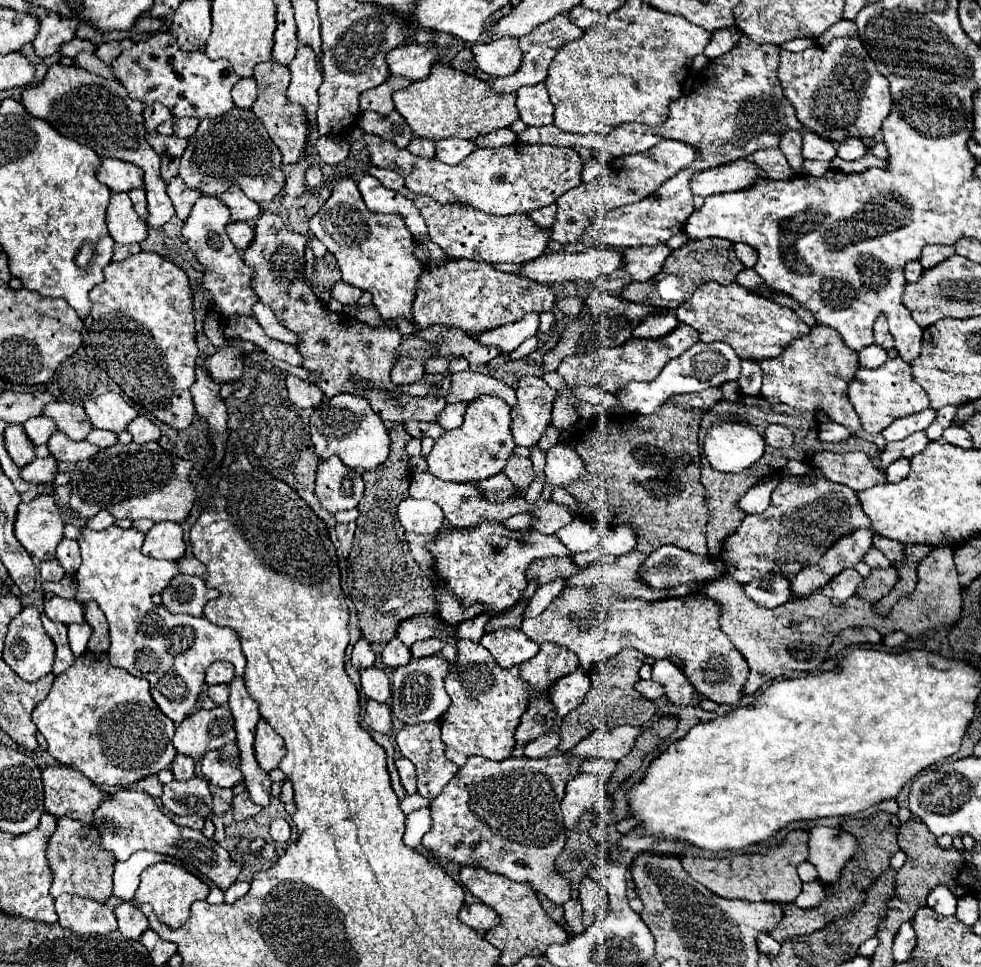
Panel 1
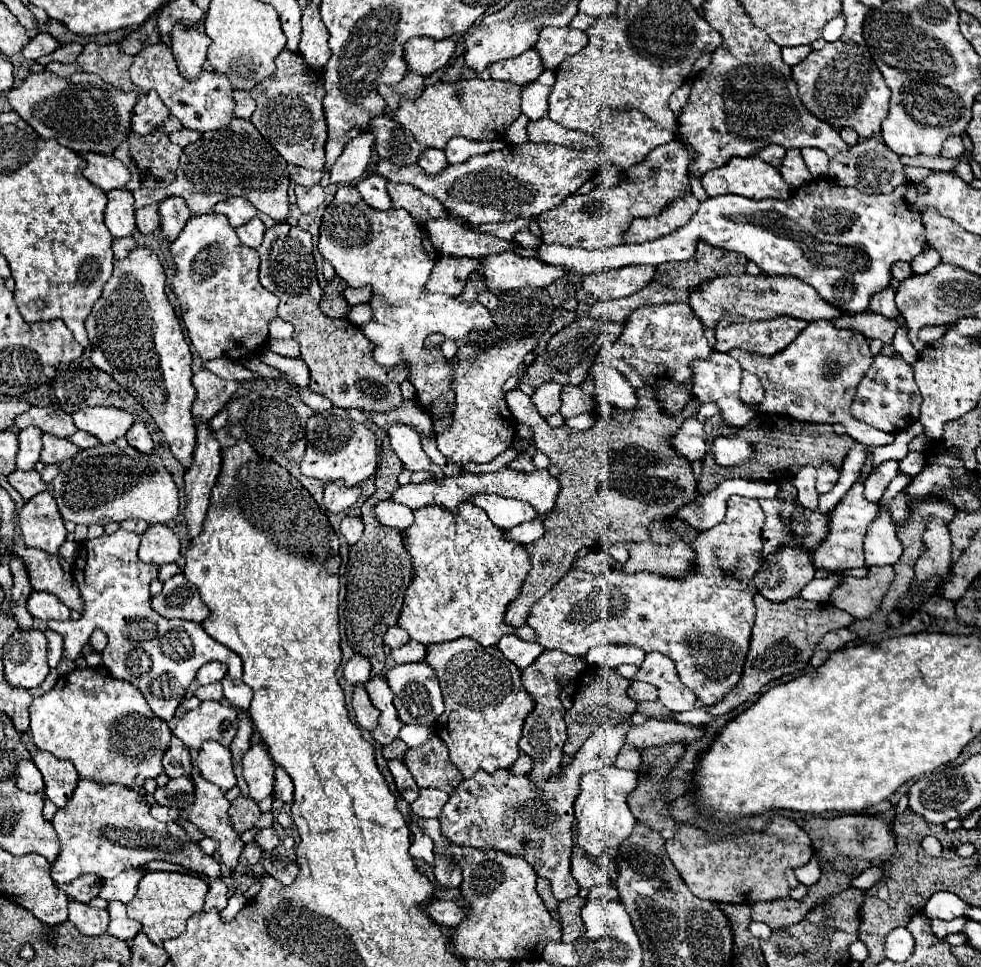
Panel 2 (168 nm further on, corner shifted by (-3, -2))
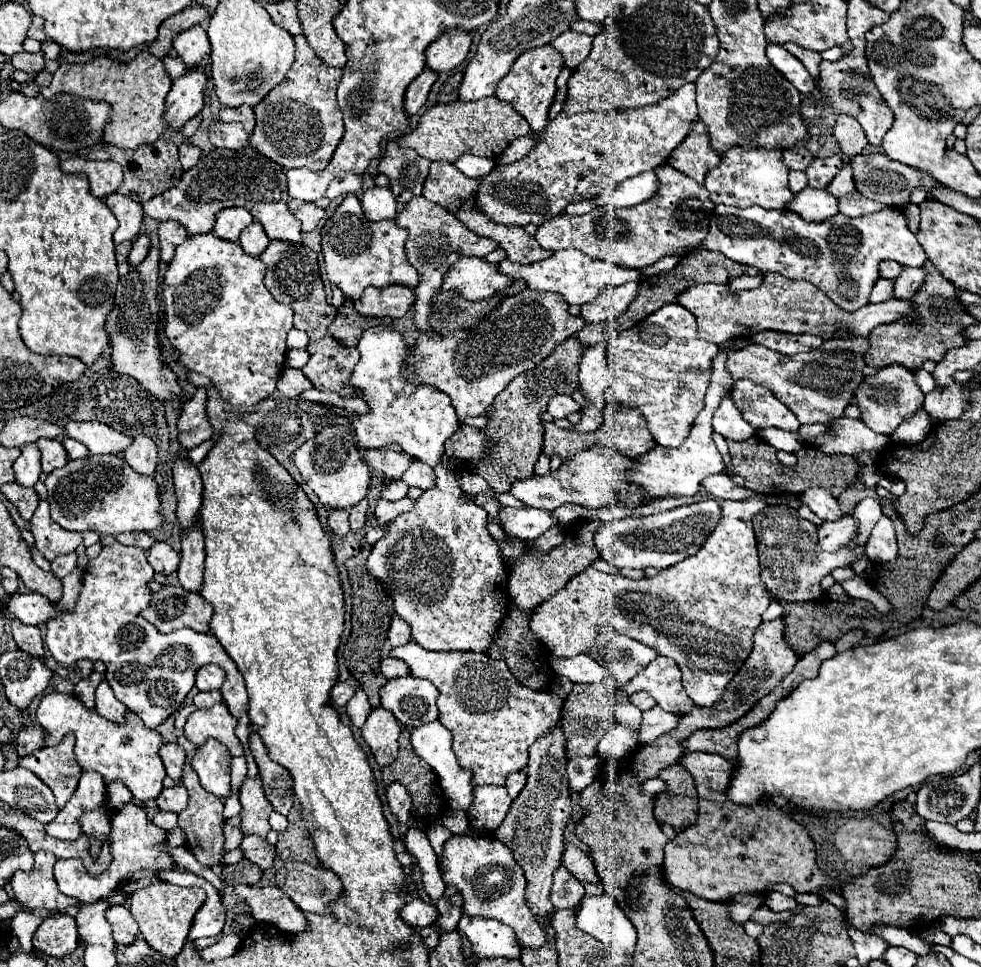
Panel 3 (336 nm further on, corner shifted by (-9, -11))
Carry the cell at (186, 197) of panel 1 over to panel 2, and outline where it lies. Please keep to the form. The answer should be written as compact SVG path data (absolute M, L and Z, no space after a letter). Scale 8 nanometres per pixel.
M169 197L159 205L159 217L161 217L161 231L165 239L171 243L183 231L185 221L191 217L191 211L187 209L181 197Z

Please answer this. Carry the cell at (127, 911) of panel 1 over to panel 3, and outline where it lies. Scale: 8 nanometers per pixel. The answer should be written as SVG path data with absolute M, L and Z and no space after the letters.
M111 906L107 910L107 920L111 924L115 942L119 942L121 946L131 946L139 936L137 922L133 920L131 912L125 906Z

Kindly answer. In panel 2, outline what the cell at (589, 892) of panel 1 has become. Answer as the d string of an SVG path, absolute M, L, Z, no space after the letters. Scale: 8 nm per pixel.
M573 851L573 855L571 855L571 875L585 889L609 883L607 873L593 859L585 857L581 851Z

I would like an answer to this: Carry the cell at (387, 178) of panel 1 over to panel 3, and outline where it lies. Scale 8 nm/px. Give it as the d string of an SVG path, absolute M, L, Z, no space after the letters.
M423 196L411 198L403 206L403 210L397 214L395 222L397 222L397 226L409 230L407 254L409 254L409 260L415 266L415 270L419 270L419 274L423 274L423 282L419 284L419 290L415 290L417 298L415 298L415 318L413 318L413 322L415 322L415 328L419 330L419 336L433 336L437 332L429 324L431 308L425 308L425 306L431 304L431 298L435 296L435 290L441 288L443 274L459 258L463 258L463 256L485 256L491 250L499 248L499 242L495 242L491 238L485 238L485 236L479 236L479 234L473 234L459 218L455 218L455 214L451 214L443 206L437 206L435 202L429 202Z

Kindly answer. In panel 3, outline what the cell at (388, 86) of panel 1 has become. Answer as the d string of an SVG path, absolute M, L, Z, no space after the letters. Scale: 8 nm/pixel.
M425 68L409 86L407 86L407 92L405 92L405 100L403 100L403 110L407 116L415 116L417 110L425 104L427 100L427 94L433 86L433 82L437 80L437 74L429 68Z

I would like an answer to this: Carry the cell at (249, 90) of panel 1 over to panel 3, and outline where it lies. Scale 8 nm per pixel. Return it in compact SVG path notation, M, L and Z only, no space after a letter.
M251 106L223 108L223 110L219 112L219 116L221 116L223 122L241 122L247 134L253 132L253 126L255 126L255 114L253 114L253 108L251 108Z

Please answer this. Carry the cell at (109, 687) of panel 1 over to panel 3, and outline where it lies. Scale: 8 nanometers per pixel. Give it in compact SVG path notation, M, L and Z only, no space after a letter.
M49 692L41 698L35 718L45 730L45 746L57 746L67 734L75 734L75 756L83 772L99 772L105 784L123 782L131 790L133 800L139 802L155 800L163 790L165 766L159 756L163 736L147 728L133 710L127 710L125 722L117 724L109 722L93 708L87 708L75 694Z

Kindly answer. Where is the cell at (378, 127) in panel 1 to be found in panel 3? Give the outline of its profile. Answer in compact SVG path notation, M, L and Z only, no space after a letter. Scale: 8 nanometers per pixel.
M389 142L385 154L379 162L379 172L389 176L391 192L397 202L403 206L413 196L419 196L423 190L423 182L427 178L429 160L419 156L411 148L403 148L397 142Z

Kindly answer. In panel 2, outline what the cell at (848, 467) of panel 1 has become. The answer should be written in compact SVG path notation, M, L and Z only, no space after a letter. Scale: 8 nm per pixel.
M823 463L823 465L817 469L817 483L815 483L817 493L823 495L823 493L831 491L833 485L837 483L837 479L839 479L837 469L835 469L831 463Z

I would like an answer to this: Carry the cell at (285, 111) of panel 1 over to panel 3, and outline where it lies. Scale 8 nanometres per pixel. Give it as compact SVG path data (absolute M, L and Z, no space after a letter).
M303 36L295 38L295 62L291 70L285 80L255 106L257 124L251 134L251 146L285 166L285 170L309 168L321 172L343 136L343 116L335 98L341 74L341 68L323 66Z

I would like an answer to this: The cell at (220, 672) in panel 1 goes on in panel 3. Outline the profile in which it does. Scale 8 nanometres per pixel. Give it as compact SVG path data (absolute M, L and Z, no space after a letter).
M211 664L211 666L203 666L203 668L199 670L195 686L197 686L199 690L209 692L209 690L219 690L223 682L225 682L225 672L223 672L219 666Z

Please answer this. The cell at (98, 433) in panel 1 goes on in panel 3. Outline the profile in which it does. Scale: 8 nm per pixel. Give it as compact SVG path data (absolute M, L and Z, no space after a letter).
M65 438L63 446L65 446L65 450L67 450L71 460L77 460L77 458L83 458L83 456L89 454L89 450L83 444L79 444L77 440L73 440L73 438Z

